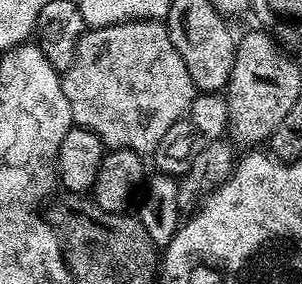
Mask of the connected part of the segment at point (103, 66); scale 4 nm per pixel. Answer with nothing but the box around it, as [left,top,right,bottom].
[61,21,199,155]

